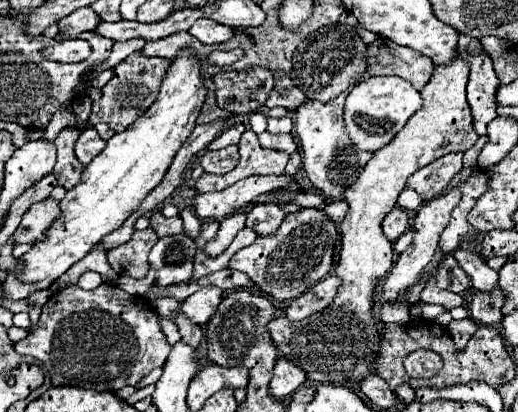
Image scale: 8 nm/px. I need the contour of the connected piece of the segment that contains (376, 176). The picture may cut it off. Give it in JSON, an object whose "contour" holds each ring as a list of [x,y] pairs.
{"contour":[[[454,59],[450,67],[436,67],[432,79],[420,91],[424,99],[422,109],[408,119],[406,127],[402,127],[402,131],[394,137],[394,143],[388,143],[382,151],[374,153],[356,183],[348,187],[348,213],[340,225],[342,249],[334,269],[334,273],[342,279],[342,285],[338,287],[334,303],[328,305],[326,311],[302,321],[290,321],[286,317],[270,321],[270,335],[278,351],[286,359],[298,361],[298,367],[312,381],[358,389],[360,381],[370,375],[376,359],[374,353],[378,353],[382,345],[380,319],[376,321],[374,311],[376,285],[394,265],[392,243],[382,233],[380,223],[396,205],[396,199],[406,187],[410,175],[450,151],[468,151],[476,143],[478,135],[474,133],[472,113],[466,101],[468,73],[468,63],[462,59]]]}

